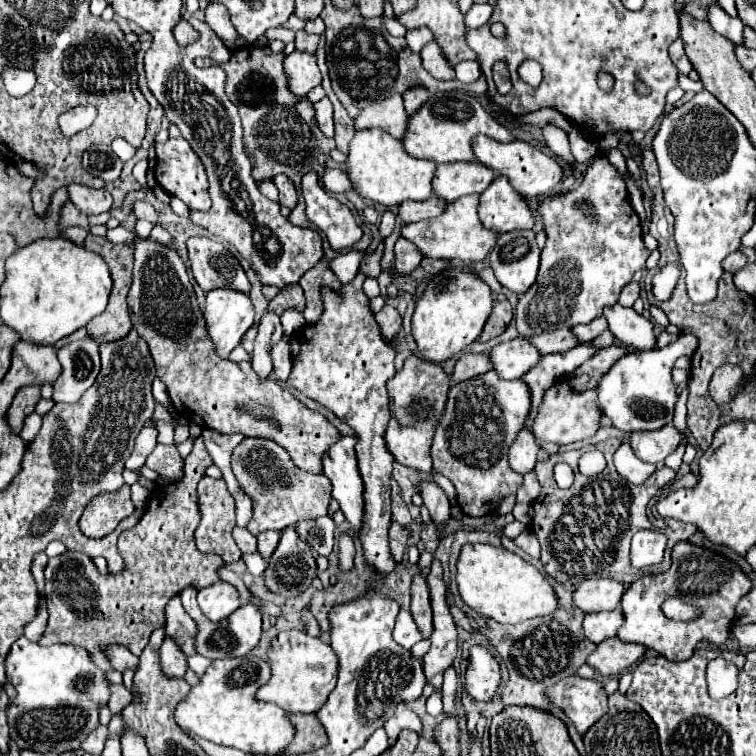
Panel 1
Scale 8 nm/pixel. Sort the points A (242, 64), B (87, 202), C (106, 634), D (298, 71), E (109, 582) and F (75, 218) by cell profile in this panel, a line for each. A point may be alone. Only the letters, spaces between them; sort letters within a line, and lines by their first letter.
A
B
C E
D
F

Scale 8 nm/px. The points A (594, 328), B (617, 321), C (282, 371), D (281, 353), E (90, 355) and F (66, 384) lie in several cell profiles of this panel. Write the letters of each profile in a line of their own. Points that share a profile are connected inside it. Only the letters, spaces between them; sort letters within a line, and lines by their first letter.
A
B
C D
E F

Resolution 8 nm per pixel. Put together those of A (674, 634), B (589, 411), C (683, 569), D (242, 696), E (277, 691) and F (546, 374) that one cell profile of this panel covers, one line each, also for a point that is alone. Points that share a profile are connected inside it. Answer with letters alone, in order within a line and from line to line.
A C
B
D
E
F

